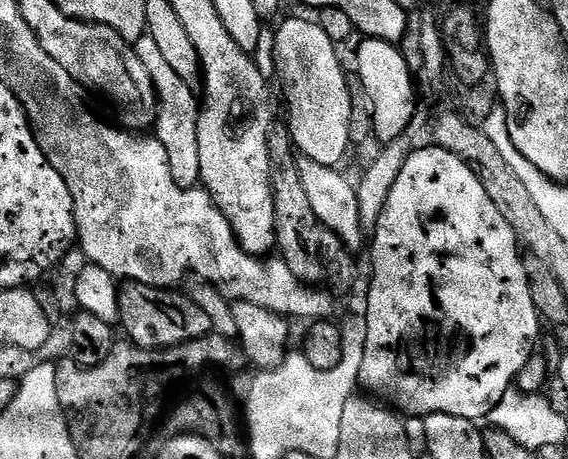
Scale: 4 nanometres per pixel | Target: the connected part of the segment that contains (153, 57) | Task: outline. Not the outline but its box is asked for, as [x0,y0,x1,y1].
[136,34,200,187]

